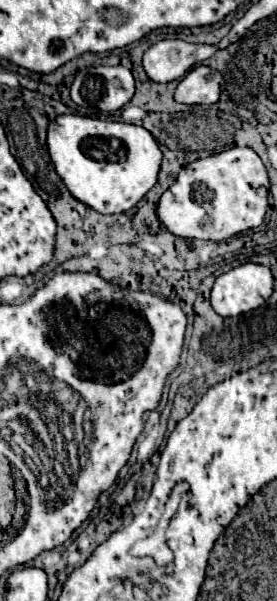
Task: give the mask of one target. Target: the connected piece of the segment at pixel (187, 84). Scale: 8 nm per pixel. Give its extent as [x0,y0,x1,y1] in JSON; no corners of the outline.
[175,66,221,104]

